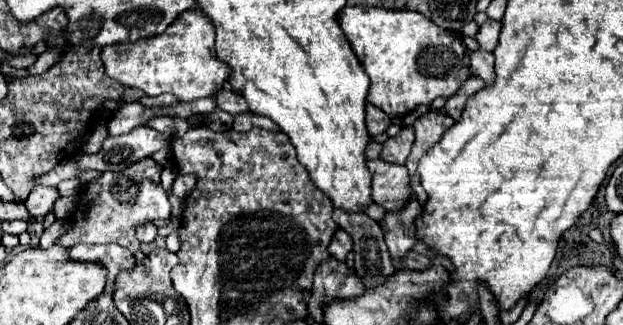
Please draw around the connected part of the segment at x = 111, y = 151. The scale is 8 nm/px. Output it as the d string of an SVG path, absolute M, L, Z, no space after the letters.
M138 126L136 130L122 136L108 136L96 154L84 154L78 162L78 172L84 170L114 170L120 172L134 162L152 156L154 152L170 146L170 136L150 128Z

